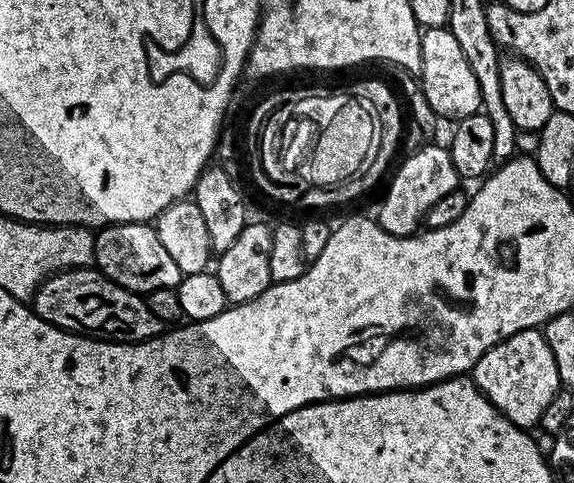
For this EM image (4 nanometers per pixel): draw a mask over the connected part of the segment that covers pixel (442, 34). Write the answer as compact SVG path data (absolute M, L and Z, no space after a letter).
M442 26L427 27L420 35L420 51L422 64L418 81L424 85L424 98L429 108L451 120L477 113L481 109L478 80L474 80L474 71L470 69L470 63L452 33Z

